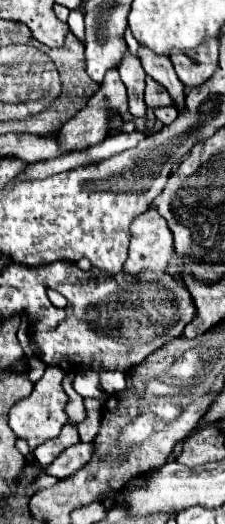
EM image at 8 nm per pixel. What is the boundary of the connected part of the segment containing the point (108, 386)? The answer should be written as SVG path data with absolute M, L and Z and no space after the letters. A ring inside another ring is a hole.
M103 371L101 373L101 387L107 395L115 395L125 389L125 375L121 371Z

